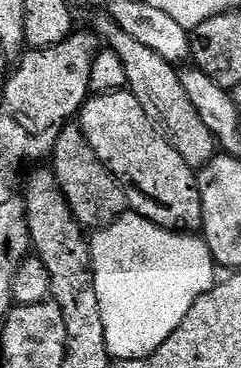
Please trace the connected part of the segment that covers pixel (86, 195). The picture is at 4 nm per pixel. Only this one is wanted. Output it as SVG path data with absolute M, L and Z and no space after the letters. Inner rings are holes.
M72 122L63 127L63 133L57 138L57 146L55 147L55 151L51 153L49 162L53 167L55 175L59 177L60 184L63 185L63 193L67 195L67 205L73 210L75 219L88 229L98 230L100 228L106 228L107 225L112 224L118 216L122 216L124 212L128 211L127 189L124 188L122 182L104 166L101 162L101 158L97 158L93 146L89 146L82 127L80 127L78 123Z

